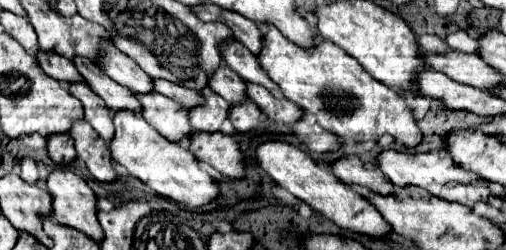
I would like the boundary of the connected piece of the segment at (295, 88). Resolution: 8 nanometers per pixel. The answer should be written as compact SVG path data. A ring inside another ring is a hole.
M264 24L264 26L266 26L266 32L262 34L262 50L256 56L260 66L272 78L272 82L276 82L280 86L282 94L288 100L292 100L294 104L298 104L304 112L314 114L316 122L324 130L334 132L344 142L366 142L366 140L376 142L382 134L392 134L396 140L400 140L408 148L414 148L422 140L422 132L416 126L412 110L406 106L404 98L398 92L394 92L392 88L388 88L386 84L372 78L350 54L344 54L344 50L340 50L336 44L326 42L326 40L316 42L314 48L302 48L302 46L290 42L286 36L282 36L282 32L276 26L272 26L272 24Z

